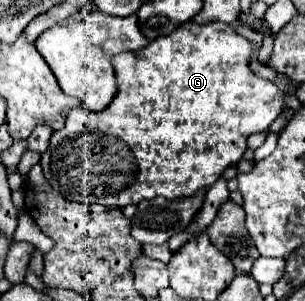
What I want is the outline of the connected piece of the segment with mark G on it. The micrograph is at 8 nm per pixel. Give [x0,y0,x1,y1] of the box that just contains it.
[41,24,289,208]

